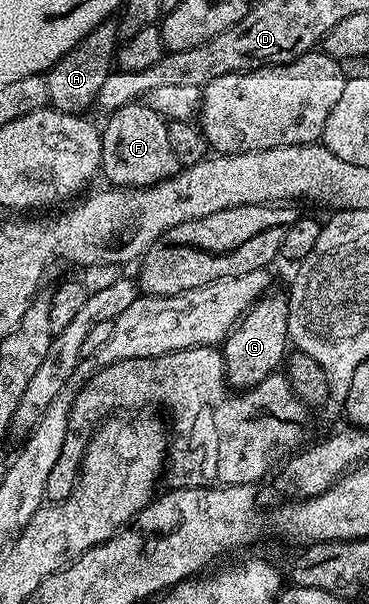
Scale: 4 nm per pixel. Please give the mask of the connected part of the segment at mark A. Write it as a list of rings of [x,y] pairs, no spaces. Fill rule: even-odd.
[[[115,21],[99,22],[62,60],[58,60],[47,71],[48,97],[51,109],[67,114],[83,115],[84,110],[93,109],[96,98],[106,84],[106,76],[113,73],[114,55],[118,49],[118,26]]]

